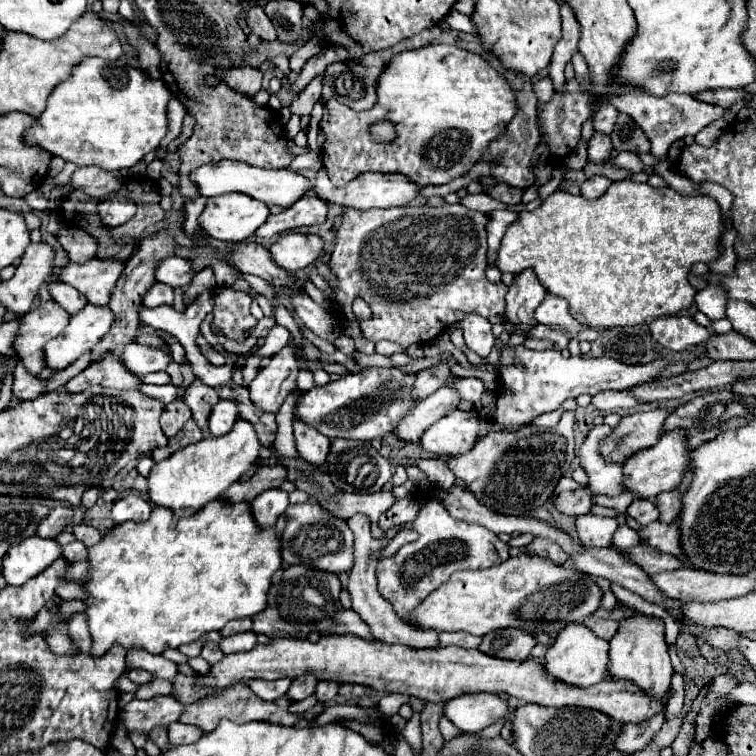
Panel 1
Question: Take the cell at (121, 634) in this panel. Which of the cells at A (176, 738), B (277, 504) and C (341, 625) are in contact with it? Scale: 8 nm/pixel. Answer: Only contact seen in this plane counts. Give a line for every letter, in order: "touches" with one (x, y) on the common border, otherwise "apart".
A: apart
B: touches (255, 520)
C: touches (267, 602)

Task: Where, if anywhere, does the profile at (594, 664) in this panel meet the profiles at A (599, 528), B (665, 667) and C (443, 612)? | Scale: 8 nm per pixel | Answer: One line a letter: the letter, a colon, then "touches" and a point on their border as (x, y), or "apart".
A: apart
B: touches (609, 658)
C: touches (568, 624)

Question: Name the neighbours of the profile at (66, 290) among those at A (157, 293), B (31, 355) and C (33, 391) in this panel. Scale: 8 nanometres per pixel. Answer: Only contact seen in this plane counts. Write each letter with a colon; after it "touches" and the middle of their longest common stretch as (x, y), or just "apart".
A: apart
B: touches (61, 306)
C: apart

